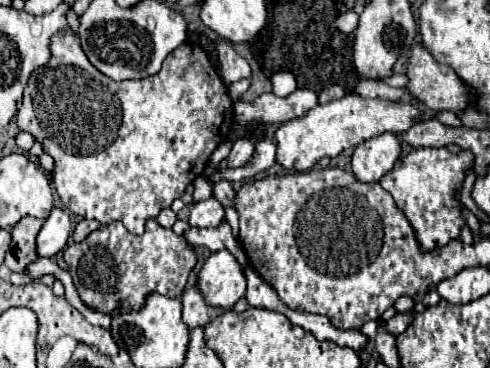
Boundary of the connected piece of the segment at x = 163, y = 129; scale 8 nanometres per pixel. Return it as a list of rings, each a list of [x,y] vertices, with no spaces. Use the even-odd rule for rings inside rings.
[[[69,27],[65,31],[61,31],[61,35],[53,35],[53,43],[49,45],[49,49],[51,49],[49,63],[45,67],[39,67],[37,71],[33,71],[33,75],[29,77],[29,87],[25,87],[21,107],[17,111],[19,129],[31,133],[43,145],[43,151],[55,159],[53,183],[55,183],[57,195],[61,197],[63,205],[73,215],[79,215],[83,219],[97,219],[103,225],[121,221],[127,227],[127,231],[131,231],[135,235],[143,235],[145,223],[149,219],[155,219],[163,207],[171,207],[171,203],[185,193],[185,187],[189,183],[193,183],[203,173],[203,169],[209,161],[209,155],[215,151],[215,147],[227,139],[227,131],[229,131],[229,125],[233,119],[233,101],[227,95],[227,87],[225,87],[223,79],[219,77],[215,67],[209,63],[205,51],[187,41],[167,55],[167,59],[157,75],[151,75],[149,79],[125,79],[125,81],[113,81],[107,75],[103,75],[101,71],[97,71],[85,57],[85,53],[79,45],[79,39],[75,37],[75,33]]]

